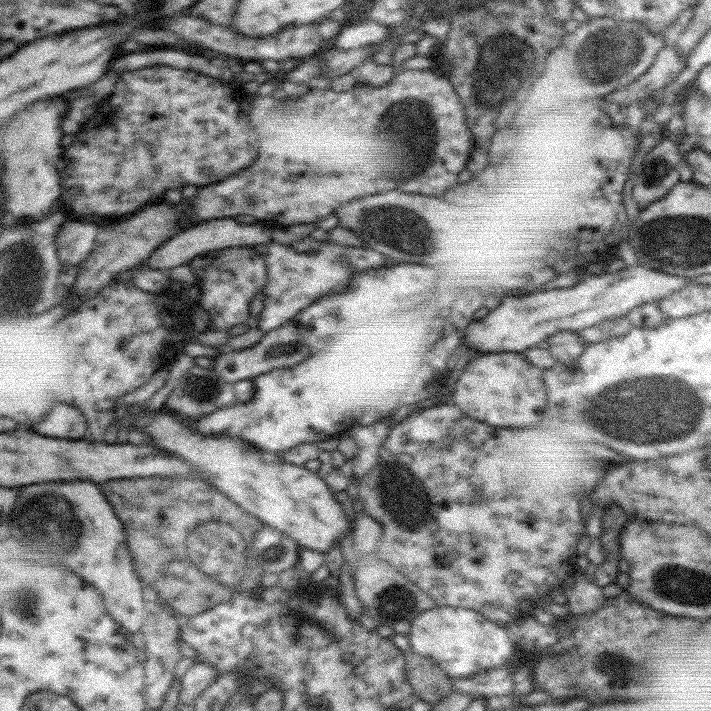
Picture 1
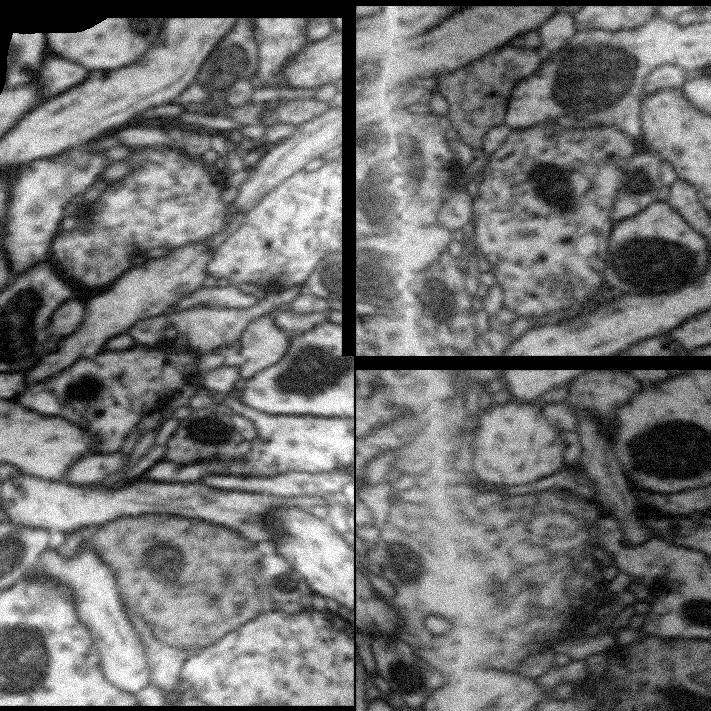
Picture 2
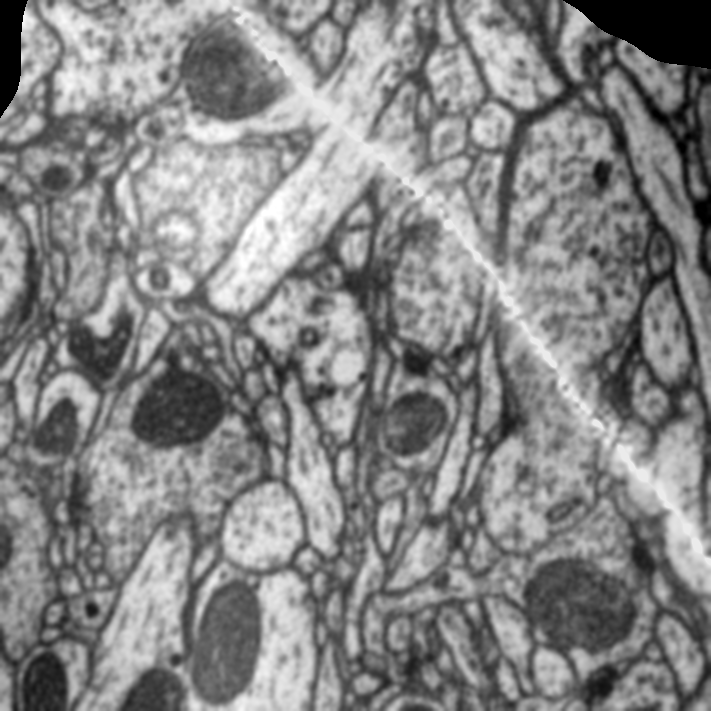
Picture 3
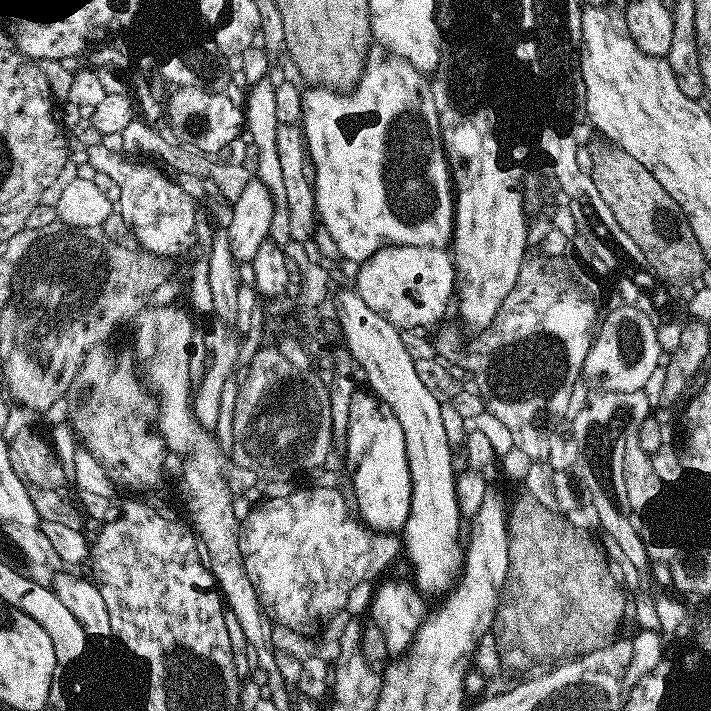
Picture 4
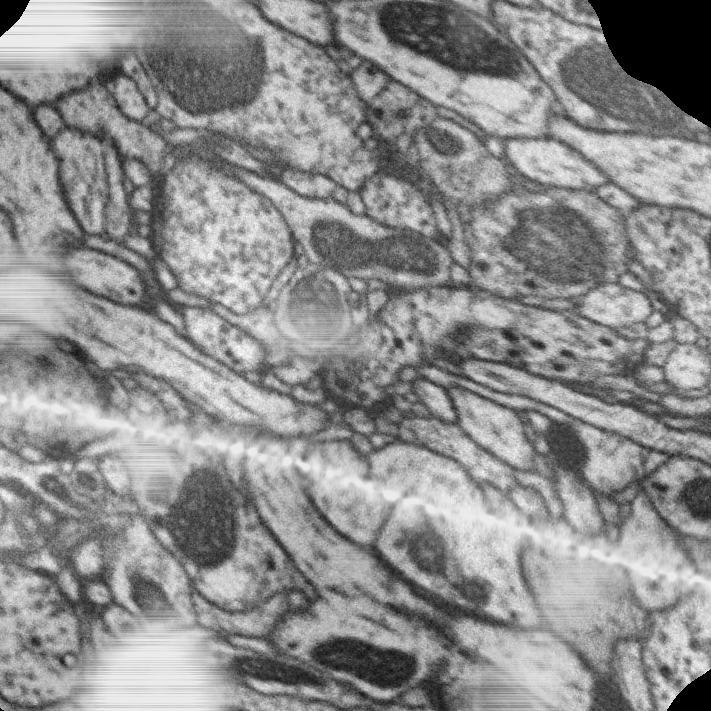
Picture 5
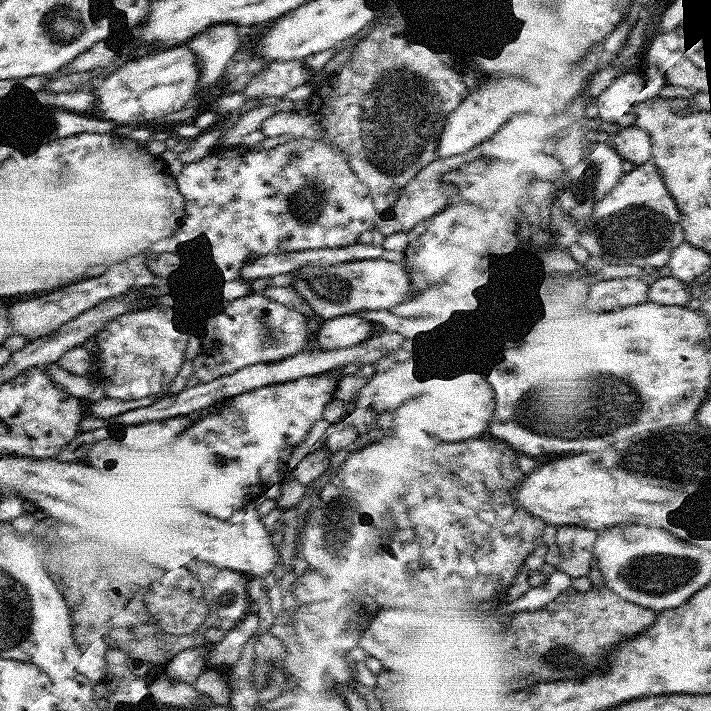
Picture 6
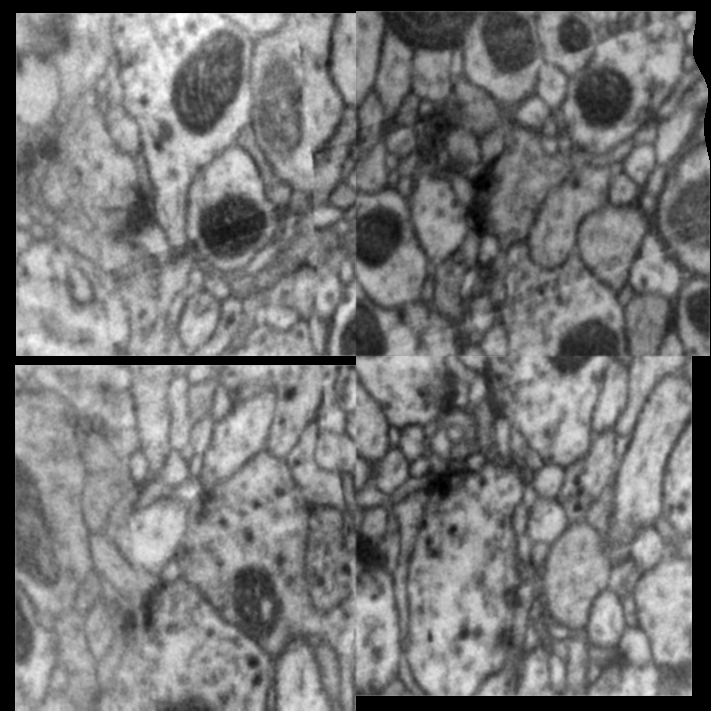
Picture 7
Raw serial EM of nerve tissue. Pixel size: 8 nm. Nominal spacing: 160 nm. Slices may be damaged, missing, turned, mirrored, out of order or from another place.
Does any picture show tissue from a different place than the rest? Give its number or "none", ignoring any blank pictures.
7

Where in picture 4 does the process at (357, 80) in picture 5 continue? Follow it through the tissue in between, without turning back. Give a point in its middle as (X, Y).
(69, 543)

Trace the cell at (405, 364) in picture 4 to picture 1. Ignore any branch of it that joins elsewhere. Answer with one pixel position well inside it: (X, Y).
(520, 323)

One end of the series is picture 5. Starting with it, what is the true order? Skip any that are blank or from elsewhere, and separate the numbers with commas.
5, 4, 3, 6, 1, 2

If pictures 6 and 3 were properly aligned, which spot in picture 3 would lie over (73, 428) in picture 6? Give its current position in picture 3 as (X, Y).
(384, 207)

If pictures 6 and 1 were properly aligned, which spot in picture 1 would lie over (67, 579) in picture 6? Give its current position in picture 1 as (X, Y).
(129, 504)

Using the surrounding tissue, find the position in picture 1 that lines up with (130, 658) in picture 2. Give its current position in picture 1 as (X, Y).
(131, 610)

